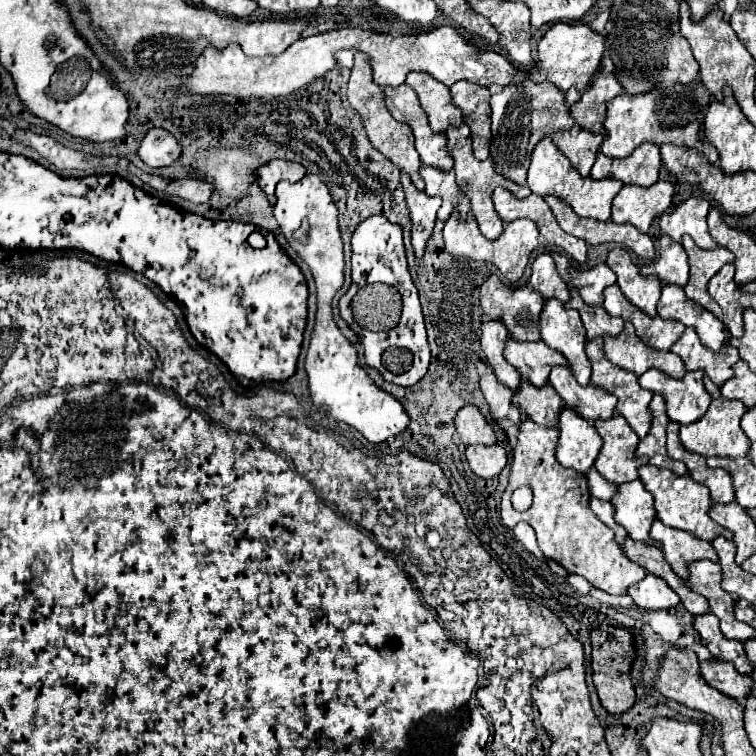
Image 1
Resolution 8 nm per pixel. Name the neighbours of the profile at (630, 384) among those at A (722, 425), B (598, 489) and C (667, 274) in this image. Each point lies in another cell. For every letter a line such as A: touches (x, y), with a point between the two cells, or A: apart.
A: apart
B: apart
C: apart

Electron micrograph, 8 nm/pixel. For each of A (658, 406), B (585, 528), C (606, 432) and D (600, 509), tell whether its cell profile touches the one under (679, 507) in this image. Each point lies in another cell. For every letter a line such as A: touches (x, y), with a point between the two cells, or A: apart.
A: touches (666, 469)
B: apart
C: touches (638, 468)
D: apart

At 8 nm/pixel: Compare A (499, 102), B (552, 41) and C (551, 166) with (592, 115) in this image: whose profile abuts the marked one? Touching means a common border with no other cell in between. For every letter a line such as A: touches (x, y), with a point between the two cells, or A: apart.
A: touches (581, 125)
B: touches (590, 80)
C: apart

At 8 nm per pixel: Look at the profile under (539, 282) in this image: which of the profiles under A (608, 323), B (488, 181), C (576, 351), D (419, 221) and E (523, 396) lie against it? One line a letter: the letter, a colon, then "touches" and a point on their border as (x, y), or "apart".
A: touches (569, 295)
B: apart
C: touches (556, 299)
D: apart
E: apart

